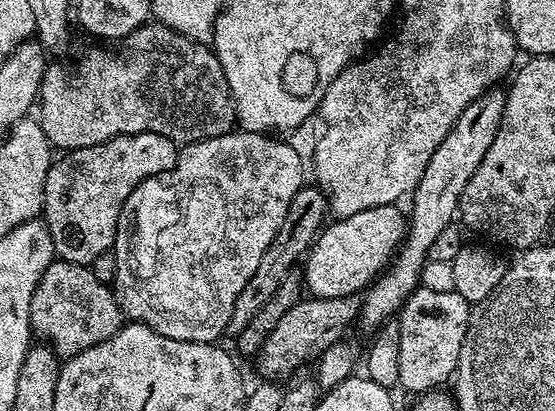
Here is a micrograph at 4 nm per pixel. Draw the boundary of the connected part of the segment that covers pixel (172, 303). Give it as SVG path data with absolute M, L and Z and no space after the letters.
M235 129L229 131L227 135L187 143L179 150L178 160L172 169L140 181L140 185L132 189L132 197L128 197L128 201L124 201L124 209L120 209L120 221L112 248L115 257L112 290L127 320L148 325L165 339L189 343L213 343L226 335L226 326L232 317L232 305L236 305L236 297L240 297L240 289L244 289L244 285L248 285L248 277L256 273L256 265L260 265L260 257L264 257L264 249L272 245L272 237L280 233L280 225L284 225L284 217L288 217L288 205L292 205L292 197L296 197L296 193L304 185L303 163L289 141L282 140L281 143L278 139L281 138L256 131Z

